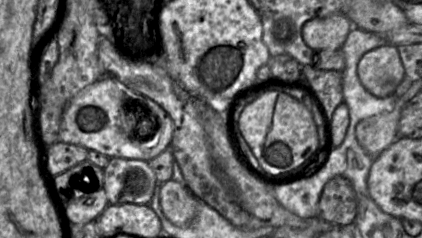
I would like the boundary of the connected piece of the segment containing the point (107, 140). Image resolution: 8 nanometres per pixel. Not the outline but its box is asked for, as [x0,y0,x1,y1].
[59,77,175,161]

